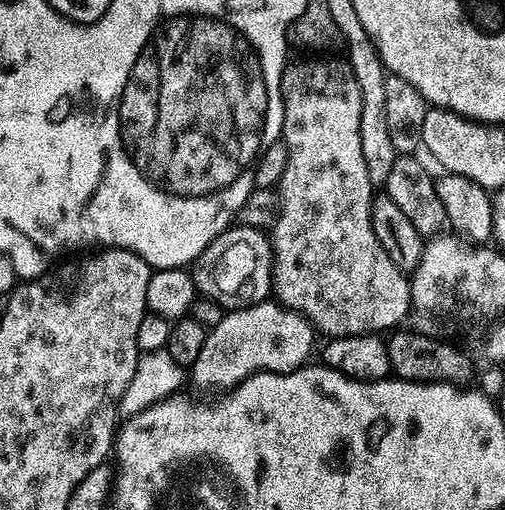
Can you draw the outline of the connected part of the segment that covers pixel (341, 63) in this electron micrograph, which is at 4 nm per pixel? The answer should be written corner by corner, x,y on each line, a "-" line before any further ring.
343,57
330,58
304,58
301,62
289,61
285,65
280,77
280,96
284,105
284,119
281,132
284,147
288,150
286,172
282,172
278,183
278,213
276,221
270,227
270,241
272,243
272,294
275,301
281,306
298,312
317,331
320,330
328,338
345,338
355,334
375,334
377,332
391,331
399,327
400,322
410,314
410,282
405,271
400,270
390,256
378,244
378,236
374,236
374,228
370,220
372,211
372,196
374,183
366,172
366,160
362,157
362,92
358,92
358,80
354,80
354,72
350,64

